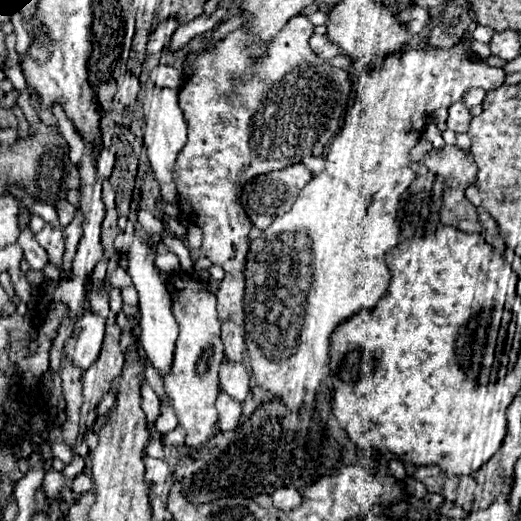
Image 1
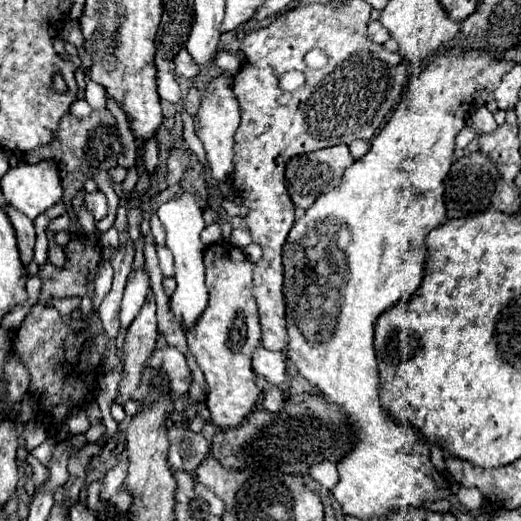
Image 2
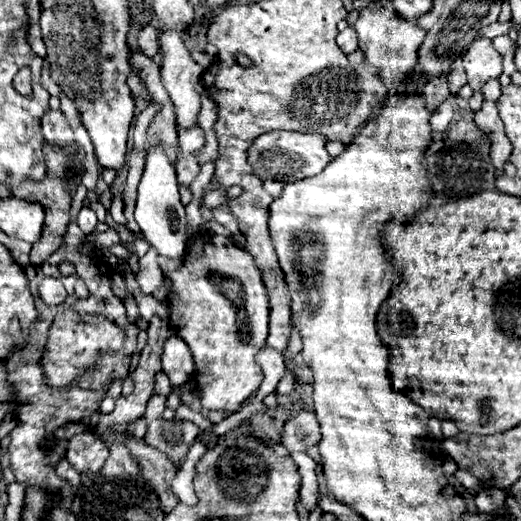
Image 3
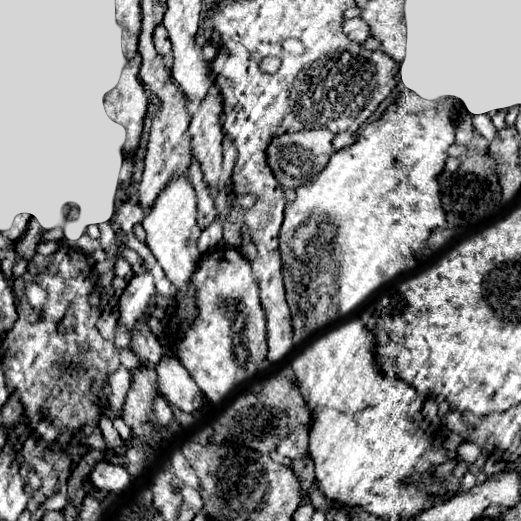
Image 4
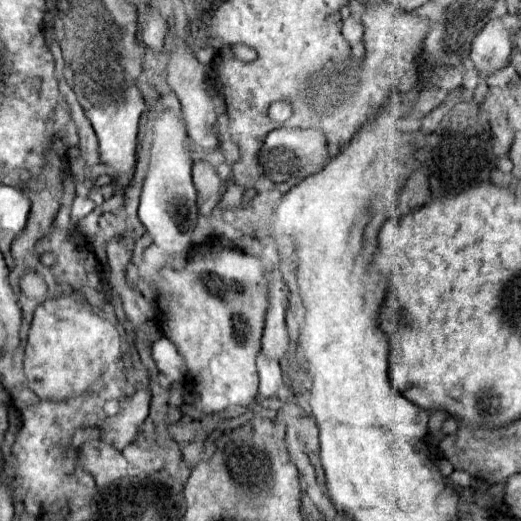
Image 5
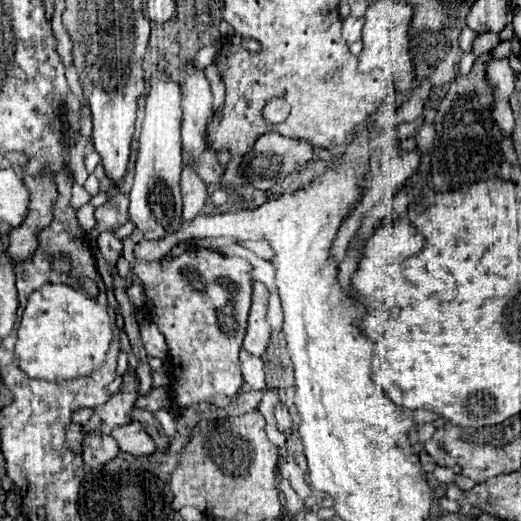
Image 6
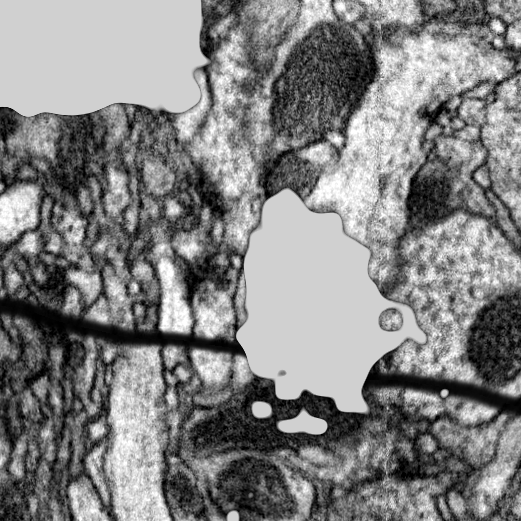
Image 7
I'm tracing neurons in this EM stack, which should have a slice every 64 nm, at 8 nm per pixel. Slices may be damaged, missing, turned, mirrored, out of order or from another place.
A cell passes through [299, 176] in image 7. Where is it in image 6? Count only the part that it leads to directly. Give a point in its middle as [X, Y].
[271, 160]

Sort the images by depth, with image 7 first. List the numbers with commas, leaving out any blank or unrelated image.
7, 1, 2, 4, 3, 5, 6

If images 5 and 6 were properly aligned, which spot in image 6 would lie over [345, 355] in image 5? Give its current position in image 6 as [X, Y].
[324, 356]

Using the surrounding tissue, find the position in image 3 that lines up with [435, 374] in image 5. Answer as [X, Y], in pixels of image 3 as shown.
[435, 375]

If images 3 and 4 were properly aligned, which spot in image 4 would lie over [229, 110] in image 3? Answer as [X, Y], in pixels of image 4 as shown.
[241, 107]

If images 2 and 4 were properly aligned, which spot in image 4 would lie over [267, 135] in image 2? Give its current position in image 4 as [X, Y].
[252, 121]

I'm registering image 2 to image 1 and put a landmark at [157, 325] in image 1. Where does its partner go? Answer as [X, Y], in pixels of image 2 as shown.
[191, 294]

